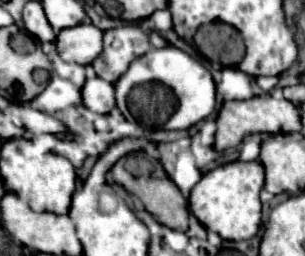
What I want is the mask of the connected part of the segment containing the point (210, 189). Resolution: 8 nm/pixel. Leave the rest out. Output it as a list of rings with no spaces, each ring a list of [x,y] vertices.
[[[258,160],[230,162],[202,176],[190,192],[190,210],[206,230],[220,234],[224,240],[250,240],[262,224],[260,190],[264,186],[264,170]]]

